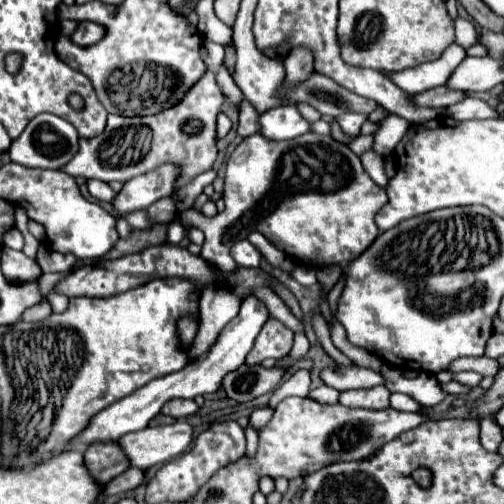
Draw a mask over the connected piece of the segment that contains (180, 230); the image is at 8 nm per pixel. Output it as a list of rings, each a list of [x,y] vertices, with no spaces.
[[[170,222],[168,226],[168,242],[172,244],[180,244],[184,240],[184,226],[180,222]]]

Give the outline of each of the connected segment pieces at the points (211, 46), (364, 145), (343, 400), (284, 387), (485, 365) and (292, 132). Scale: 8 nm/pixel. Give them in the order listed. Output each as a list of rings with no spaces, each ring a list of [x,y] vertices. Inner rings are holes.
[[[205,41],[200,49],[200,54],[207,68],[217,73],[224,59],[224,47],[213,42]]]
[[[360,134],[349,144],[349,147],[355,154],[361,156],[364,152],[371,149],[373,141],[373,135]]]
[[[386,386],[362,388],[362,390],[346,390],[346,392],[340,394],[340,404],[348,406],[348,408],[380,410],[380,408],[388,408],[390,392],[388,392]]]
[[[296,370],[286,382],[282,382],[272,398],[270,398],[270,408],[276,408],[280,400],[288,396],[308,396],[308,386],[310,386],[310,372],[308,370]]]
[[[480,356],[480,358],[458,358],[456,362],[450,364],[452,372],[462,372],[462,370],[476,370],[482,376],[494,376],[498,374],[500,366],[496,360],[488,358],[488,356]]]
[[[296,106],[272,108],[272,112],[264,112],[260,116],[262,134],[270,140],[290,140],[304,132],[310,132],[312,122],[308,122]]]

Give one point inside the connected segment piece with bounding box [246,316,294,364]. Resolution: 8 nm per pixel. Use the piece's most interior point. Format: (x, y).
(275, 340)

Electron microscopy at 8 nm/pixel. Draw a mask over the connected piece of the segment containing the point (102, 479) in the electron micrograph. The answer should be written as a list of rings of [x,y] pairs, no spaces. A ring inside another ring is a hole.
[[[116,442],[92,444],[84,452],[84,464],[96,484],[106,484],[128,470],[128,460]]]

